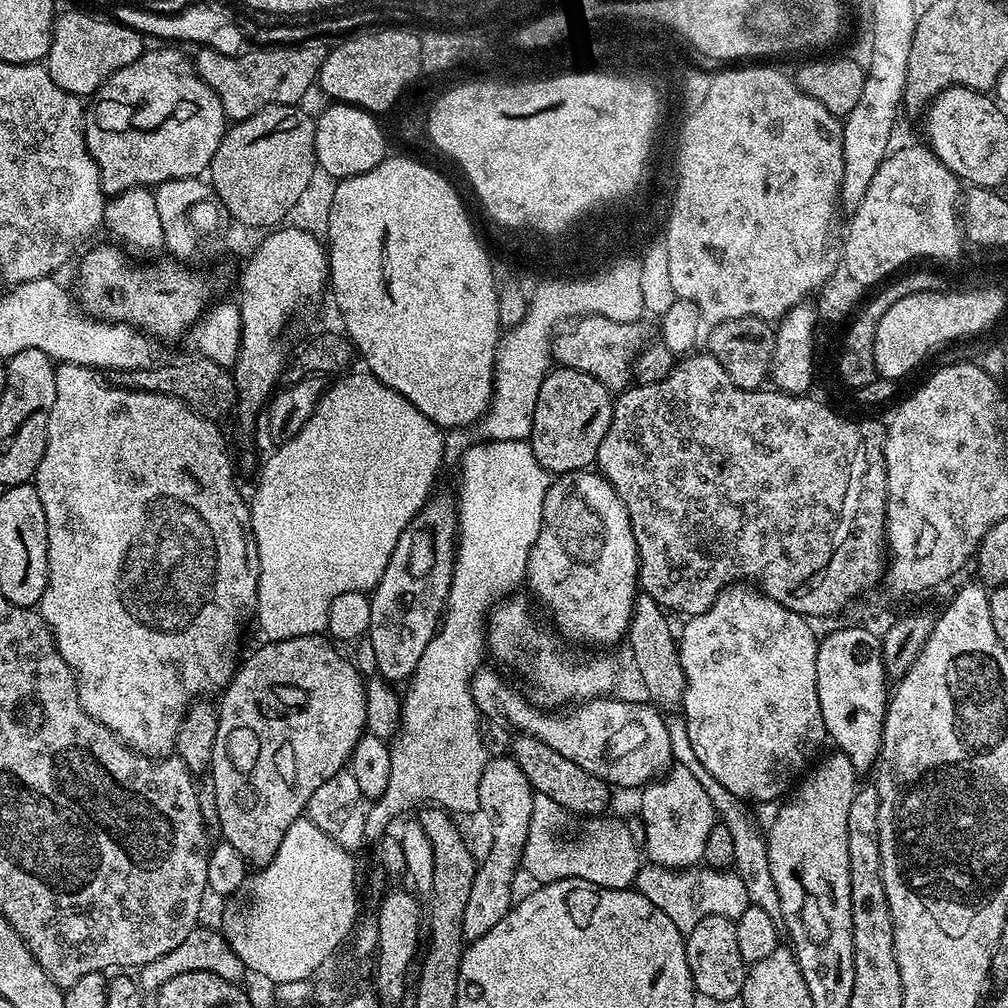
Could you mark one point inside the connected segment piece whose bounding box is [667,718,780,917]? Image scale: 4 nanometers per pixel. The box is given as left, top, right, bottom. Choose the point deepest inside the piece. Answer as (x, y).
(751, 860)

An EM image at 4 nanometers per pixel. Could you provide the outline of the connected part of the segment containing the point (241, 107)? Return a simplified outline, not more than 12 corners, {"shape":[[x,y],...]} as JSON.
{"shape":[[330,44],[204,46],[197,74],[229,121],[299,105]]}

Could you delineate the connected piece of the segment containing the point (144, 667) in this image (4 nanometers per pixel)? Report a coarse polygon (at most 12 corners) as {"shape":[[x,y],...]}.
{"shape":[[57,363],[38,611],[163,758],[260,573],[215,419]]}

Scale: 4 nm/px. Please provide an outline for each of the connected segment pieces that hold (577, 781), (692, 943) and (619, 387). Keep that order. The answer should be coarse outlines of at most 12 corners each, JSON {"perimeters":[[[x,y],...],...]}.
{"perimeters":[[[532,735],[511,755],[534,792],[603,815],[611,787]],[[703,918],[684,941],[692,987],[708,1000],[744,991],[735,920]],[[581,316],[553,339],[559,367],[619,394],[650,340],[640,322]]]}

